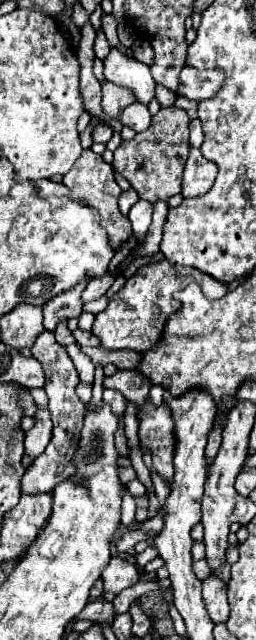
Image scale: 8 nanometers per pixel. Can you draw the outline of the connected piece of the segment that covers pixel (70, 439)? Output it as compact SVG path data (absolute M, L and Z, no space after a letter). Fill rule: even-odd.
M45 330L43 334L39 334L31 352L33 352L33 358L39 360L45 370L45 392L49 398L49 412L51 412L51 420L53 420L53 438L51 438L49 446L45 448L41 458L35 458L33 466L25 472L25 476L21 480L21 492L39 494L39 492L51 492L53 486L65 482L67 478L71 478L75 474L73 450L77 450L77 438L81 436L81 422L85 418L87 408L75 394L75 388L79 384L79 372L75 370L73 360L69 358L65 346L57 344L53 332Z

